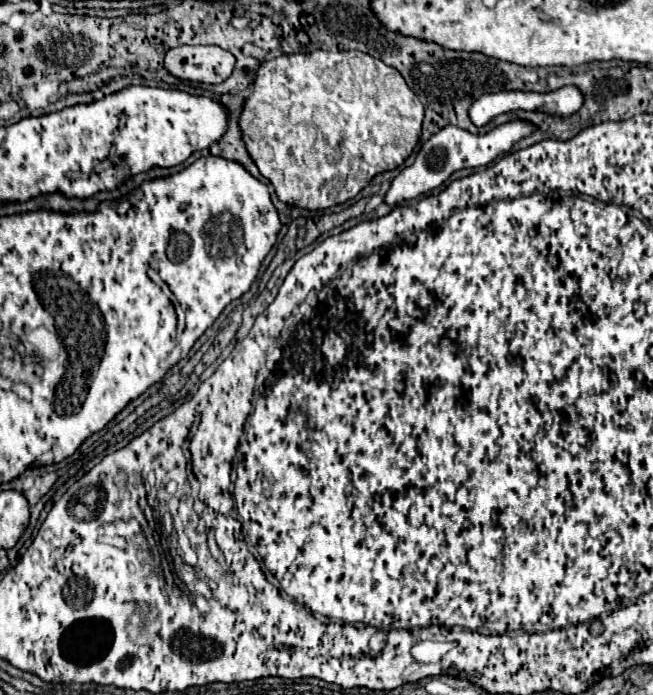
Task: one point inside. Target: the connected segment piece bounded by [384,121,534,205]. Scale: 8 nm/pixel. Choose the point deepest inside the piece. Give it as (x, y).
(452, 148)

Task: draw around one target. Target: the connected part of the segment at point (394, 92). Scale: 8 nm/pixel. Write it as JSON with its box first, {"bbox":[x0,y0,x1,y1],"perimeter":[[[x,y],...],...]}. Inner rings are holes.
{"bbox":[238,49,424,211],"perimeter":[[[316,49],[312,53],[290,53],[290,55],[280,55],[280,57],[274,57],[270,61],[264,61],[258,67],[256,77],[250,85],[250,95],[244,101],[244,109],[242,109],[240,119],[238,119],[238,127],[240,127],[242,141],[246,145],[248,155],[252,157],[256,167],[260,169],[266,183],[274,189],[276,197],[286,205],[318,211],[318,209],[336,207],[336,205],[342,205],[342,203],[354,199],[376,175],[380,175],[384,171],[392,171],[398,165],[402,165],[420,141],[422,121],[424,121],[424,105],[414,95],[414,91],[406,85],[400,71],[396,71],[394,67],[386,65],[384,61],[374,59],[374,57],[370,57],[366,53],[360,53],[360,51],[324,51],[324,49]]]}

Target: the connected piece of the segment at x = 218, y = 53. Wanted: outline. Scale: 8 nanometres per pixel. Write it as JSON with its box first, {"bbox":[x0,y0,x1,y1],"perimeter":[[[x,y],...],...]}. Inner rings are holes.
{"bbox":[164,45,234,83],"perimeter":[[[182,45],[166,51],[164,67],[184,81],[222,83],[234,69],[234,55],[216,45]]]}

